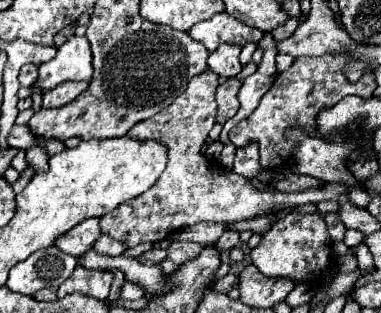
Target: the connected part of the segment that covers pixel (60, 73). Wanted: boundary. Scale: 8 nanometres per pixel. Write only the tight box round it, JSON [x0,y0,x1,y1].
[36,37,92,93]

